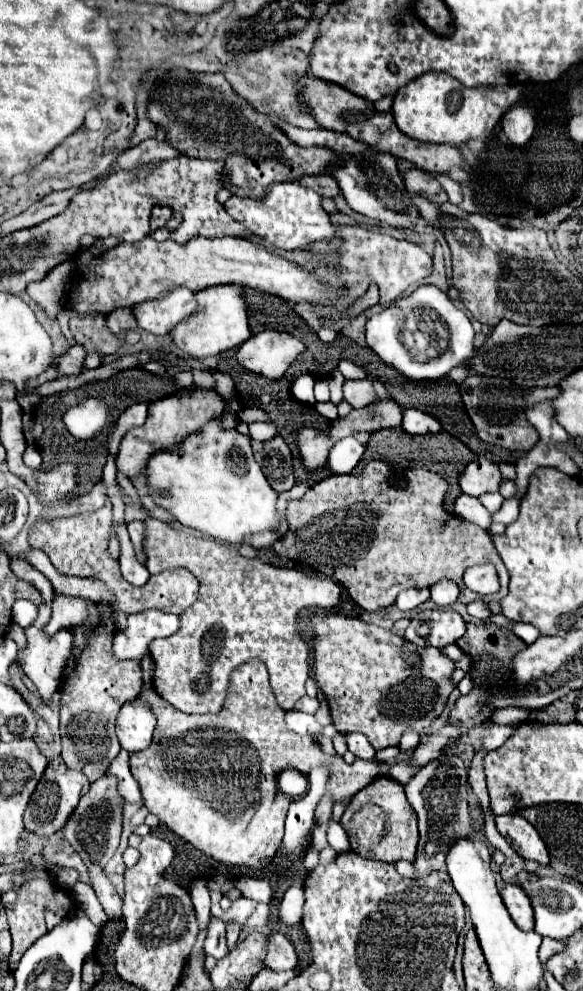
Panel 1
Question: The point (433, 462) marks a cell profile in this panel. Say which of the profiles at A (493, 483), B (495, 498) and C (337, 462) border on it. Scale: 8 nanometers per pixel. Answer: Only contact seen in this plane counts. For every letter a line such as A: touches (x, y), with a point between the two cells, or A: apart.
A: touches (462, 472)
B: apart
C: touches (362, 456)

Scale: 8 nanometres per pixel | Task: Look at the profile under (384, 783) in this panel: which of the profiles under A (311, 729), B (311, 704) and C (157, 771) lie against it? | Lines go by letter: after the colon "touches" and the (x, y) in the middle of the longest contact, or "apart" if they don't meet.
A: apart
B: apart
C: touches (364, 788)

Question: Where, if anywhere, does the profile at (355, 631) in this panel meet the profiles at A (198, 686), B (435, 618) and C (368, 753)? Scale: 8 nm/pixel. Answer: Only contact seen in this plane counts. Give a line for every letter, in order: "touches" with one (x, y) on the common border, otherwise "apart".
A: touches (310, 657)
B: touches (419, 645)
C: touches (365, 736)

